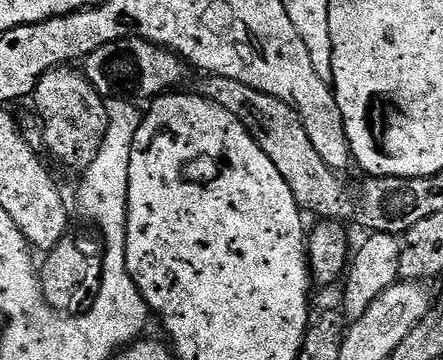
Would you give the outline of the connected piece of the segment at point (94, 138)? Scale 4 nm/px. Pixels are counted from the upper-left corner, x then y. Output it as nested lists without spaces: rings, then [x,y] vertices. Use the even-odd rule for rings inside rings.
[[[66,65],[53,68],[42,76],[32,93],[31,101],[35,103],[37,113],[35,115],[40,123],[40,128],[43,130],[44,148],[48,148],[61,164],[75,173],[85,171],[95,161],[95,157],[101,149],[101,143],[105,139],[108,125],[106,100],[93,88],[91,81],[80,70]]]

